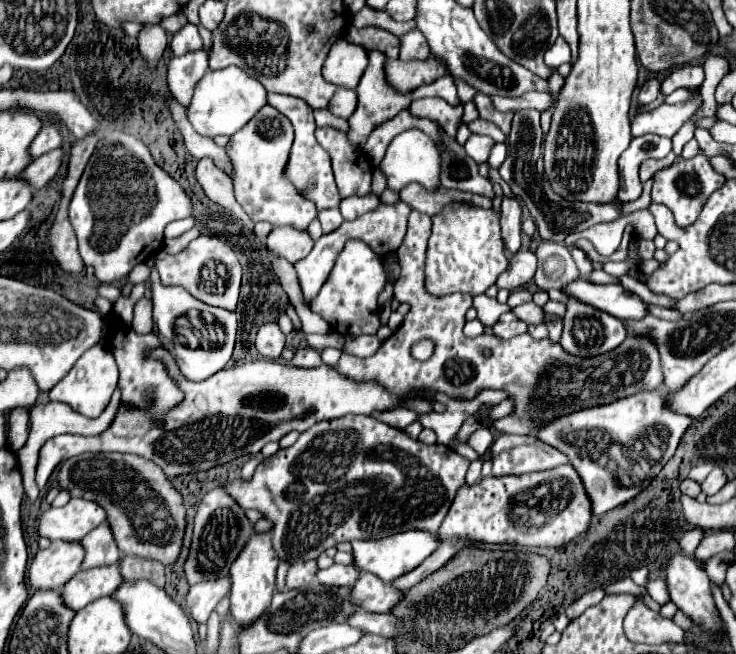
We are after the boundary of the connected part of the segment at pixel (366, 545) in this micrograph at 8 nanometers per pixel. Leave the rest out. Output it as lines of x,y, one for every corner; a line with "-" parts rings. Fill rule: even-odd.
408,530
408,532
398,532
388,538
380,538
380,540
352,542
354,564
362,572
372,572
372,574
384,578
386,582
394,582
402,574
408,574
414,568
418,568
432,552
436,552
436,548
440,544
442,544
442,540
438,538
438,534
430,534
426,530

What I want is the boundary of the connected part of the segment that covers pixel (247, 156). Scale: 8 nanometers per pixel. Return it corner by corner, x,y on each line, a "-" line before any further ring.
264,106
244,130
230,136
226,152
234,166
234,190
236,200
242,204
246,214
254,222
270,222
272,226
292,226
296,230
306,230
316,218
316,208
312,202
304,200
300,192
284,180
284,166
288,162
290,146
294,140
294,130
290,120
272,106

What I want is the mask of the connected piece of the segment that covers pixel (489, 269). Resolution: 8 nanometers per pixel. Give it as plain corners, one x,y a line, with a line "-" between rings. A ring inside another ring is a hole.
452,206
444,210
440,218
432,218
432,236
428,242
428,262
426,262
426,282
432,294
436,296
446,296
454,292
464,292
470,296
484,294
506,270
506,266
508,258
500,236
500,218
492,210
474,210
474,206

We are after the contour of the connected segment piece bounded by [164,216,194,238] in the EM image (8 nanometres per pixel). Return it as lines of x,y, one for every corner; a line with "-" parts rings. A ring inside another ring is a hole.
188,216
188,218
184,218
184,220
176,220
176,222
168,224
164,234
166,234
166,238
176,238
176,236
184,234
186,230
190,230
192,226
194,226
194,218
192,218
192,216

